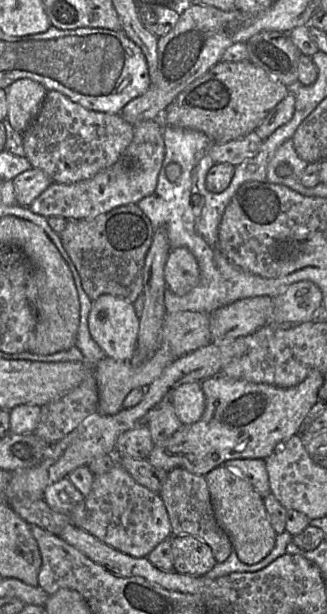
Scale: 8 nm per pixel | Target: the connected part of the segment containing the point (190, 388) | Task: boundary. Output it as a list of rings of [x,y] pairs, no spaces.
[[[184,383],[178,386],[172,394],[171,403],[182,425],[197,422],[205,411],[206,397],[200,383]]]

